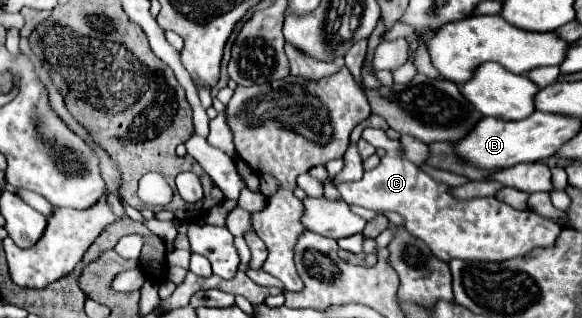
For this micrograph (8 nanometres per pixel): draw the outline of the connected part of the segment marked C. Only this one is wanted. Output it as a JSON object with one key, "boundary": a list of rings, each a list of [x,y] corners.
{"boundary":[[[365,129],[362,137],[375,147],[383,147],[386,151],[385,157],[381,157],[379,167],[367,171],[363,175],[363,179],[353,181],[353,183],[339,183],[335,186],[341,193],[341,199],[349,205],[357,205],[357,207],[365,207],[365,209],[375,209],[375,211],[395,211],[399,215],[403,215],[405,219],[405,229],[415,235],[417,239],[421,239],[435,257],[443,259],[443,261],[451,261],[451,259],[475,259],[475,261],[505,261],[511,257],[519,257],[529,253],[535,247],[549,247],[555,243],[557,235],[559,235],[559,225],[555,225],[549,219],[543,219],[539,215],[535,215],[533,211],[517,211],[501,201],[497,201],[495,197],[477,197],[471,201],[457,201],[449,195],[449,187],[435,183],[425,171],[421,171],[417,165],[413,165],[411,161],[407,161],[401,153],[399,153],[399,141],[391,141],[385,131],[381,129]]]}

